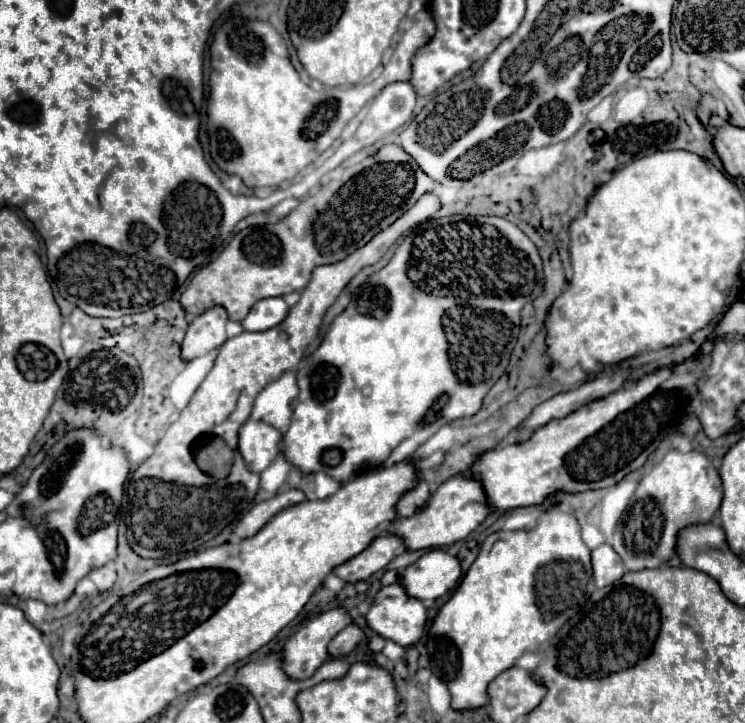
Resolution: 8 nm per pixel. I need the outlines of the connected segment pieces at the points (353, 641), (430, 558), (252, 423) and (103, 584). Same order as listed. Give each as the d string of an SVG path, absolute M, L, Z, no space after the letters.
M349 624L345 630L341 630L331 642L329 642L329 654L333 658L339 658L339 656L347 656L351 654L359 642L365 640L365 632L357 626L357 624Z
M429 550L403 574L405 590L419 600L435 600L457 586L461 562L445 550Z
M247 420L239 432L239 452L251 472L263 472L279 454L281 432L261 420Z
M101 566L101 568L91 570L89 578L95 582L95 586L97 586L99 592L107 592L107 590L113 588L117 574L115 574L115 570L111 566Z

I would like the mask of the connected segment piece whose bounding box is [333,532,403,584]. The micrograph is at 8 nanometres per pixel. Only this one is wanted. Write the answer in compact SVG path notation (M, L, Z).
M391 532L381 534L361 554L357 554L351 560L347 560L345 564L337 566L333 572L351 584L355 584L359 580L367 580L375 572L383 570L393 560L393 556L397 554L397 550L401 546L403 546L403 540L399 536L395 536Z

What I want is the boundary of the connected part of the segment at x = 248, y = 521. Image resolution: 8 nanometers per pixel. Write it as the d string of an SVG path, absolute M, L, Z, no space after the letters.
M287 490L265 502L259 502L241 518L241 522L235 528L235 534L239 538L249 538L249 536L257 534L275 514L279 514L281 510L285 510L293 504L299 504L303 500L305 500L305 494L301 490Z

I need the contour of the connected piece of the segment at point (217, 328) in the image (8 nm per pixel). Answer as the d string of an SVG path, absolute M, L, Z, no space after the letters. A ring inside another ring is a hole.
M215 306L207 310L205 314L197 316L183 342L181 342L181 360L191 362L215 348L219 348L225 340L225 324L227 324L227 312L221 306Z

